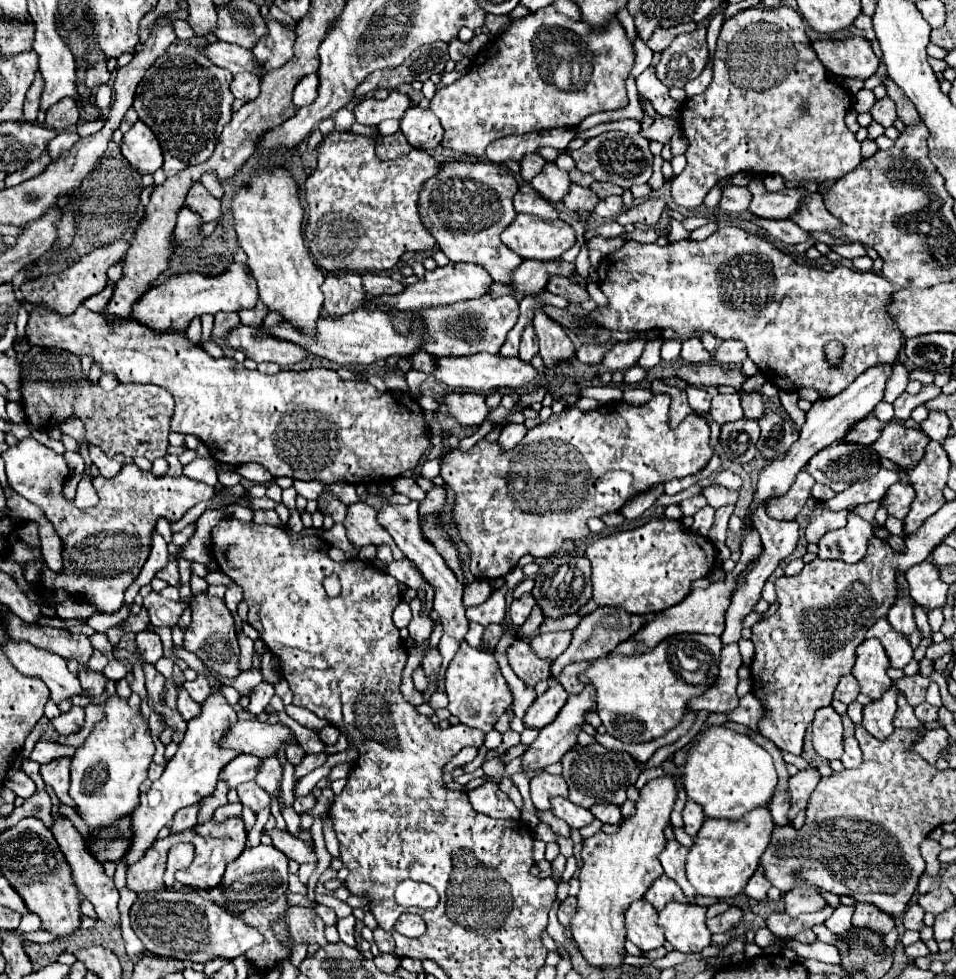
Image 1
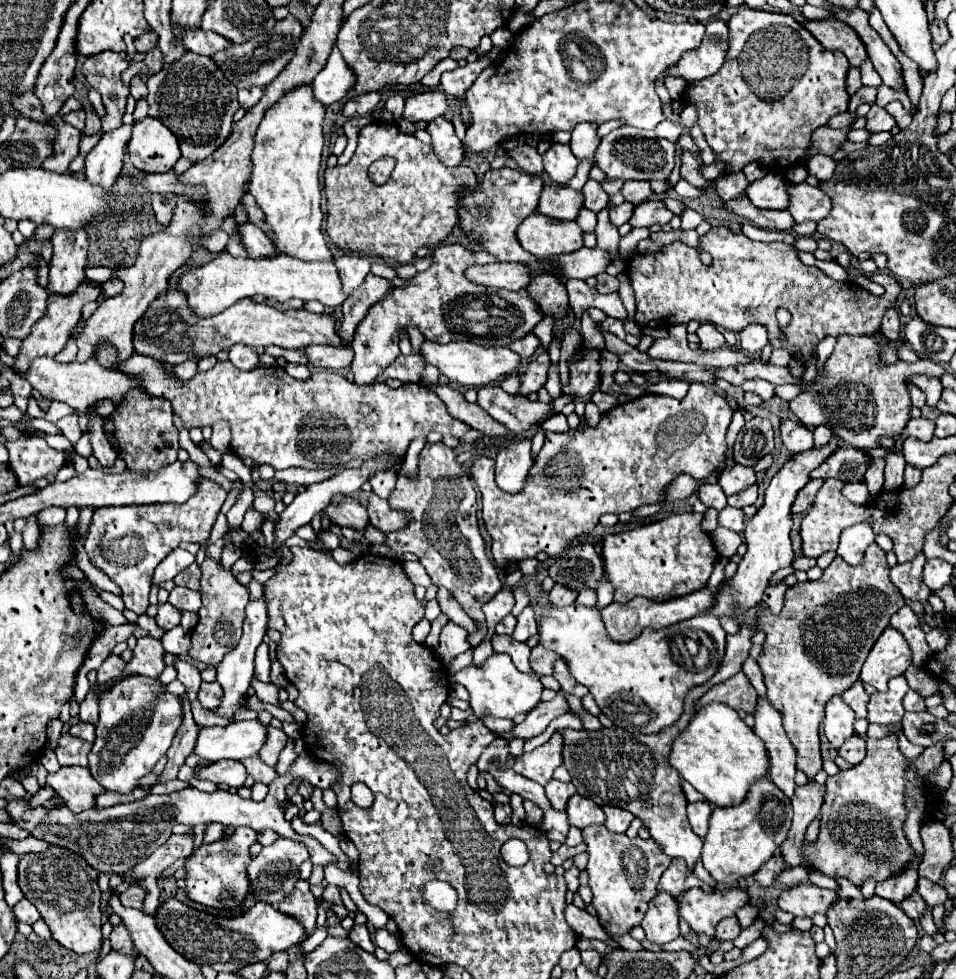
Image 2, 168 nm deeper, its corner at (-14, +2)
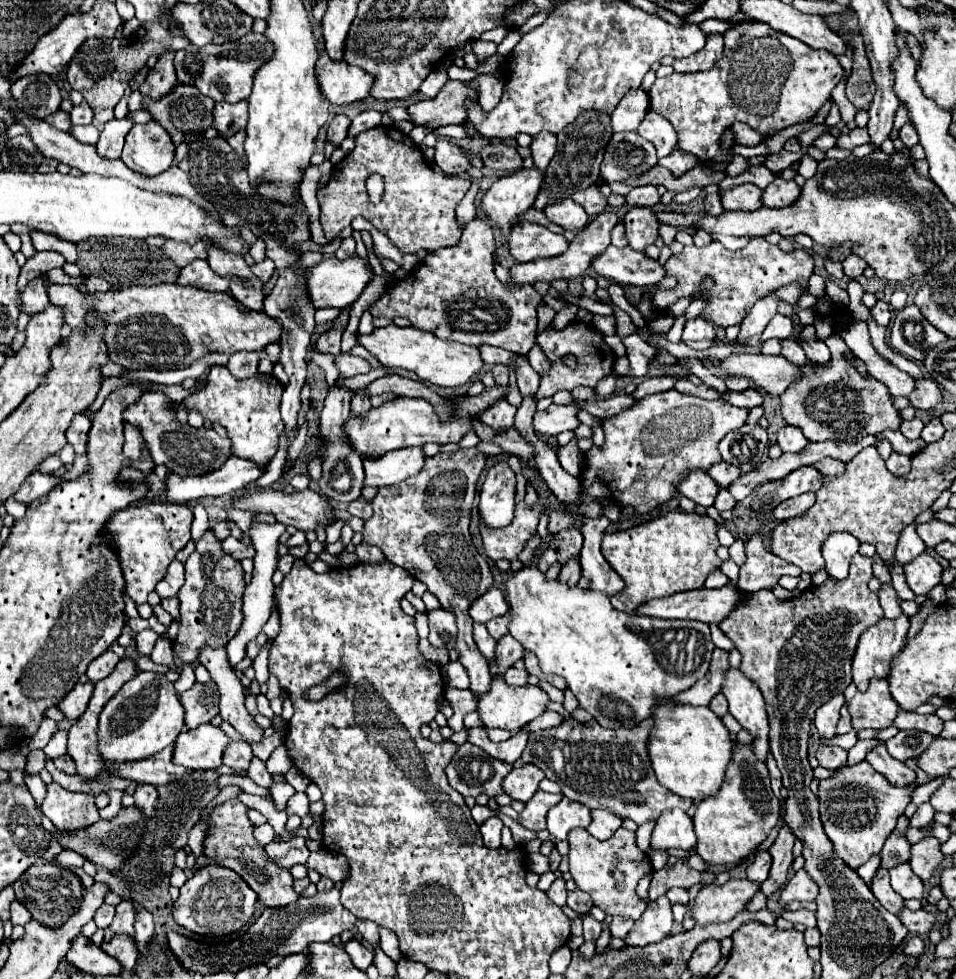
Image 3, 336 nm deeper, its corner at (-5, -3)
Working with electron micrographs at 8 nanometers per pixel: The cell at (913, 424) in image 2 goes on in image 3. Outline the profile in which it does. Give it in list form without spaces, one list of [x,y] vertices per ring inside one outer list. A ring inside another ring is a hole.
[[[912,418],[912,420],[908,420],[908,422],[902,422],[900,424],[900,432],[908,438],[908,440],[916,440],[916,438],[920,438],[920,432],[922,432],[922,428],[924,428],[924,424],[922,424],[922,420],[918,420],[918,418]]]

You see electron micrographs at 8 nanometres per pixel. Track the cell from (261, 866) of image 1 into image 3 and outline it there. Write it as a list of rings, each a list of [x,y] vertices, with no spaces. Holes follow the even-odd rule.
[[[294,838],[290,842],[270,842],[266,844],[266,854],[282,868],[292,868],[296,864],[306,864],[310,850],[304,844],[304,838]]]

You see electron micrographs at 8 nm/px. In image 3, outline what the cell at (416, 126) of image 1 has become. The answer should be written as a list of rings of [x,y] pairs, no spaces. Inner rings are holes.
[[[438,138],[436,164],[444,174],[454,174],[454,176],[466,174],[472,168],[470,158],[464,154],[464,150],[448,138]]]

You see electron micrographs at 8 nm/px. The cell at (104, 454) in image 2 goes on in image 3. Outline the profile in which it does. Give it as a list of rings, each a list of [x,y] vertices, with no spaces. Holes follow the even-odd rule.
[[[84,414],[74,416],[70,428],[66,430],[66,440],[68,440],[68,444],[74,446],[76,454],[86,454],[88,430],[90,430],[90,420],[88,420]]]

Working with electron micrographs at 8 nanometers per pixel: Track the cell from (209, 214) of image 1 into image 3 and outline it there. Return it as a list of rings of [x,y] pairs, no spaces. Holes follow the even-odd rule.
[[[266,258],[264,262],[254,264],[254,266],[252,266],[252,272],[266,284],[266,282],[272,278],[272,274],[274,274],[274,262],[272,262],[270,258]]]

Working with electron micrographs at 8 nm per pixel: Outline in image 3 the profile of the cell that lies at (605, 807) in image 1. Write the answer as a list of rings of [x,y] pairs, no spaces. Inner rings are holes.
[[[592,810],[590,816],[592,816],[592,822],[586,830],[598,840],[608,840],[622,826],[622,818],[606,810]]]

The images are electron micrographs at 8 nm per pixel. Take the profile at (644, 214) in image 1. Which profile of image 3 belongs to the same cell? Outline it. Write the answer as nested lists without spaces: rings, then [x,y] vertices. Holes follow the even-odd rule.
[[[632,208],[624,216],[626,236],[630,248],[642,252],[658,238],[658,220],[654,220],[654,212],[650,208]]]

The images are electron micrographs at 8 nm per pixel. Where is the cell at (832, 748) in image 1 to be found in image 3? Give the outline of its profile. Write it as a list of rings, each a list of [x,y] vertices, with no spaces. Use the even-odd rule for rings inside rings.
[[[838,694],[838,696],[834,696],[832,700],[828,700],[826,704],[822,704],[816,710],[814,726],[818,728],[820,736],[824,736],[824,738],[832,738],[834,736],[834,730],[836,730],[838,718],[840,718],[840,708],[844,706],[844,702],[846,702],[844,694]]]

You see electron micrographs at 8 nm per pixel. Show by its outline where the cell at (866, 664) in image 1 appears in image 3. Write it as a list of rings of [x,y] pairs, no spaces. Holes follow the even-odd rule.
[[[900,614],[896,620],[880,618],[874,626],[860,634],[854,658],[852,680],[858,690],[866,690],[872,678],[886,678],[890,672],[890,660],[906,644],[910,618]]]

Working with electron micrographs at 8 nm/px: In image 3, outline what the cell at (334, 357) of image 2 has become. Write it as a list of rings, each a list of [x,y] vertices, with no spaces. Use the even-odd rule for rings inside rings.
[[[340,354],[334,358],[336,362],[336,368],[340,370],[342,376],[356,376],[356,374],[366,374],[372,370],[370,362],[364,360],[364,358],[356,358],[356,356],[350,356],[350,354]]]

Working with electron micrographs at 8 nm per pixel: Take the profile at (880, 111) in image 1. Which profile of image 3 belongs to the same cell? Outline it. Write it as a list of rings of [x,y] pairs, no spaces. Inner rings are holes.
[[[854,128],[854,130],[848,130],[848,132],[840,134],[838,140],[836,140],[836,146],[852,150],[852,148],[856,148],[860,144],[868,144],[868,140],[870,140],[870,136],[868,136],[866,128]]]

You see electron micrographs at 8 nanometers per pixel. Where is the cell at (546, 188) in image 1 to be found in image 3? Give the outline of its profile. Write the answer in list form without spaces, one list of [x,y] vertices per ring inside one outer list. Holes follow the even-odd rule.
[[[540,132],[540,134],[536,134],[532,138],[532,142],[530,142],[530,150],[532,150],[534,164],[540,170],[544,170],[550,164],[554,152],[556,152],[556,136],[552,132]]]

